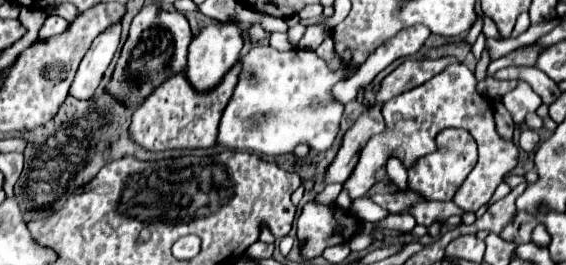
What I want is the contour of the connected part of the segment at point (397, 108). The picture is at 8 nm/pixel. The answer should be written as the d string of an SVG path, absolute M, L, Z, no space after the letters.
M449 65L447 71L441 71L431 81L393 97L391 101L387 101L387 105L383 105L383 117L387 123L387 133L375 135L367 141L357 167L353 169L351 177L343 183L343 191L349 193L351 201L363 197L377 181L385 179L385 161L389 155L397 155L405 167L411 167L413 161L433 149L435 135L447 127L467 129L479 145L479 161L455 193L453 201L457 207L475 213L491 199L503 177L517 165L519 151L515 143L501 139L501 135L497 133L493 119L493 103L489 97L477 91L475 73L465 65Z

